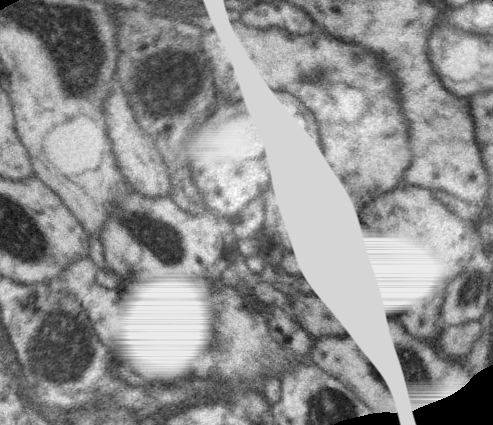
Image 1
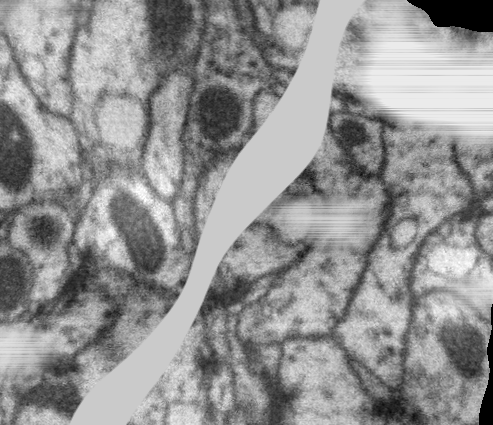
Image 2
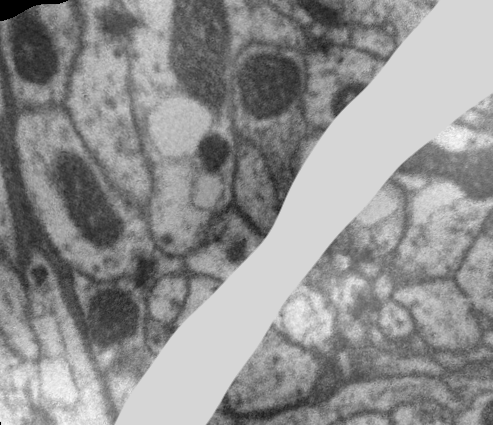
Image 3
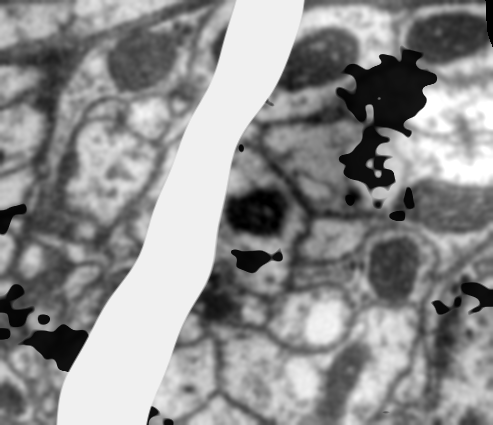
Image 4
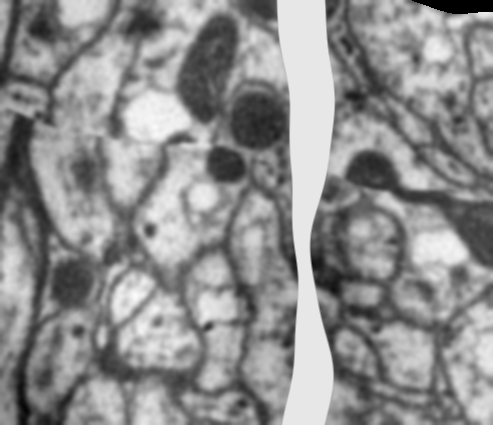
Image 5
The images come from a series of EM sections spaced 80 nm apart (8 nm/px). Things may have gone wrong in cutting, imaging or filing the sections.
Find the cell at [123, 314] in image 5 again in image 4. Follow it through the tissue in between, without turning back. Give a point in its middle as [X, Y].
[150, 117]

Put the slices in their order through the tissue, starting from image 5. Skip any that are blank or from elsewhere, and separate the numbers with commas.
5, 3, 4, 1, 2

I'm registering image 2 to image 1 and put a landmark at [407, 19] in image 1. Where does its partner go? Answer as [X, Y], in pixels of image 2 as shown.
[444, 199]

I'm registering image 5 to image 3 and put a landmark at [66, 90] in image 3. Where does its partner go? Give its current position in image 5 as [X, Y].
[60, 59]

